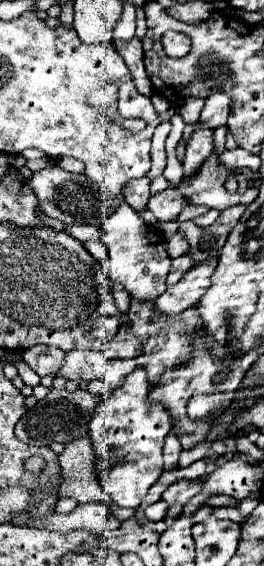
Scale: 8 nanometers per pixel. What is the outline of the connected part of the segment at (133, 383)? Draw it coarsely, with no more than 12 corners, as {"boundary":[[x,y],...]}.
{"boundary":[[144,369],[90,423],[98,481],[138,507],[164,471],[170,433]]}

